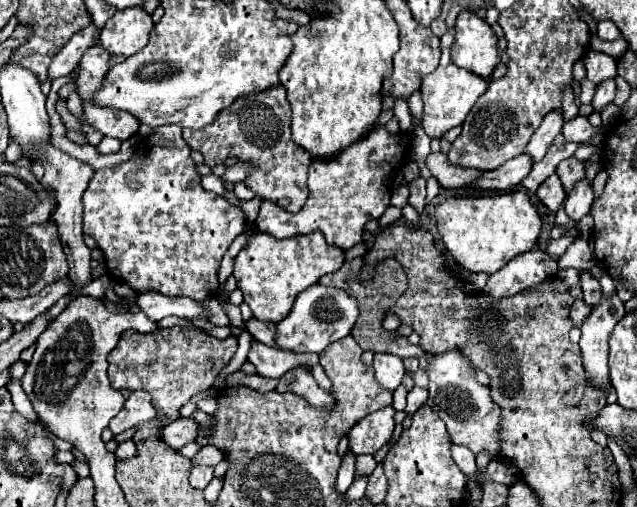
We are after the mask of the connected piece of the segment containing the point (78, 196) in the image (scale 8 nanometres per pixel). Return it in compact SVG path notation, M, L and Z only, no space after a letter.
M46 144L46 146L38 146L32 152L32 158L38 160L44 166L44 176L42 176L42 184L50 186L56 194L56 212L54 212L54 222L58 224L60 230L60 240L70 264L70 272L68 276L76 282L76 288L82 288L90 282L90 248L84 244L84 232L82 232L82 194L88 188L90 178L94 176L94 168L64 154L60 148L56 148L54 144Z

